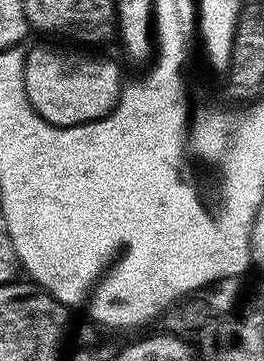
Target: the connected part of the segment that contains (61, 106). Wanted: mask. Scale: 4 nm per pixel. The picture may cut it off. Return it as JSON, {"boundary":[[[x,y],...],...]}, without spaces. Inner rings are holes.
{"boundary":[[[30,42],[22,46],[24,52],[24,87],[27,103],[33,113],[45,123],[62,128],[91,126],[104,120],[114,111],[119,99],[120,82],[116,77],[113,61],[94,50],[77,50],[62,42]]]}

